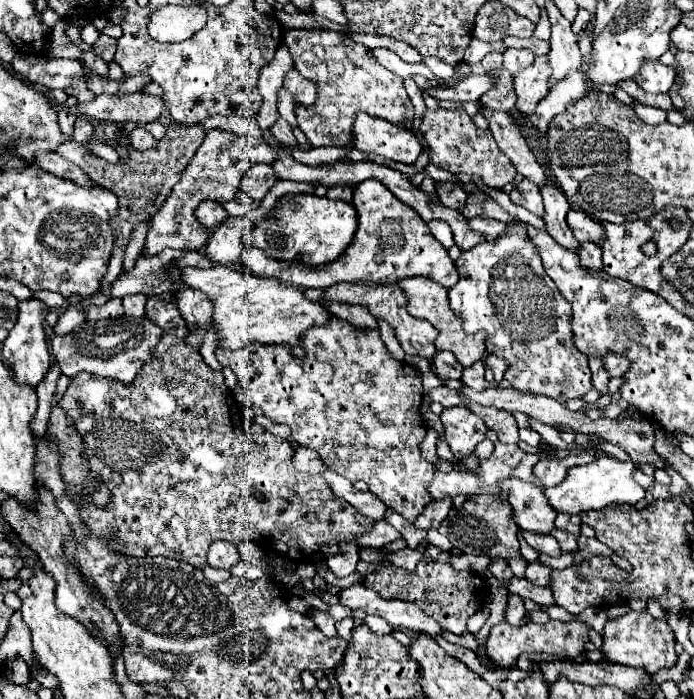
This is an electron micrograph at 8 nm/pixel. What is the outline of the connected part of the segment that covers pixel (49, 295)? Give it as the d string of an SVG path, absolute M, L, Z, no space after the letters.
M38 290L33 293L33 297L36 299L41 299L50 308L61 307L67 309L70 307L69 301L61 294L48 291L48 290Z

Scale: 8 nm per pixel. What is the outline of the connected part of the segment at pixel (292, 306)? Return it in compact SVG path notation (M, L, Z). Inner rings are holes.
M187 267L181 273L181 281L193 289L199 289L213 301L213 323L217 333L217 347L235 351L247 343L261 345L295 345L301 333L313 325L323 325L331 317L329 311L309 301L299 287L287 287L273 279L261 279L251 273L233 271L229 267L195 269Z

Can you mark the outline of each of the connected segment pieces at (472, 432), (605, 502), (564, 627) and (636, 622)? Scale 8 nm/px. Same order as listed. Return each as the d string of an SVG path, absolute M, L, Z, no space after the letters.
M467 407L443 409L441 421L445 427L447 443L457 461L465 459L477 447L477 443L487 437L485 421Z
M603 455L589 465L571 467L567 471L567 477L561 481L561 485L551 487L551 489L543 489L543 495L549 499L551 507L557 513L567 513L567 515L591 511L591 509L603 509L603 507L609 507L613 503L635 505L637 501L645 499L645 489L633 481L633 477L631 477L633 467L635 465L631 461L623 463L611 455Z
M549 621L545 625L537 623L525 623L519 627L511 627L509 623L499 623L491 629L487 643L485 643L485 655L489 659L489 665L495 669L511 669L517 665L517 659L521 653L547 653L557 655L559 659L573 659L583 653L583 643L587 641L587 625L579 621L561 623L561 621Z
M629 611L617 619L609 619L603 629L603 659L609 663L621 663L637 669L647 669L647 673L657 673L659 669L671 669L677 661L675 653L675 635L667 621L651 617L647 611L635 613Z

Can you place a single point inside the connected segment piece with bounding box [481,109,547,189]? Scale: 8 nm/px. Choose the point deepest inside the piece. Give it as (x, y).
(510, 140)

